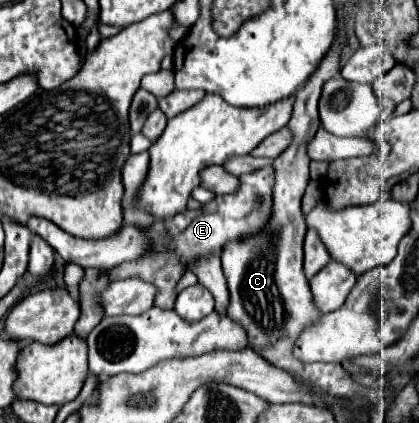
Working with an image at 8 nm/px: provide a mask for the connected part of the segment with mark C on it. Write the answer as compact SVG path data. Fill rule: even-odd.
M336 34L336 44L332 44L332 52L320 60L320 68L316 74L308 78L308 84L296 92L296 104L292 118L288 122L288 130L292 132L292 144L280 154L280 158L274 160L274 186L272 186L272 220L270 228L264 228L260 236L252 236L252 240L232 240L228 248L224 248L222 254L222 270L228 282L230 292L230 304L228 304L228 316L240 322L248 338L254 346L254 350L272 362L274 366L292 372L298 380L306 382L314 390L324 390L334 396L356 396L366 394L372 402L380 400L380 390L364 390L352 378L344 372L340 364L302 364L292 356L292 344L300 336L302 328L314 324L320 318L320 312L316 310L310 294L310 284L302 270L302 244L306 234L306 220L300 208L302 194L308 184L308 154L306 146L314 138L316 130L320 128L320 116L318 116L318 98L322 92L322 84L340 72L340 58L344 50L344 34Z

